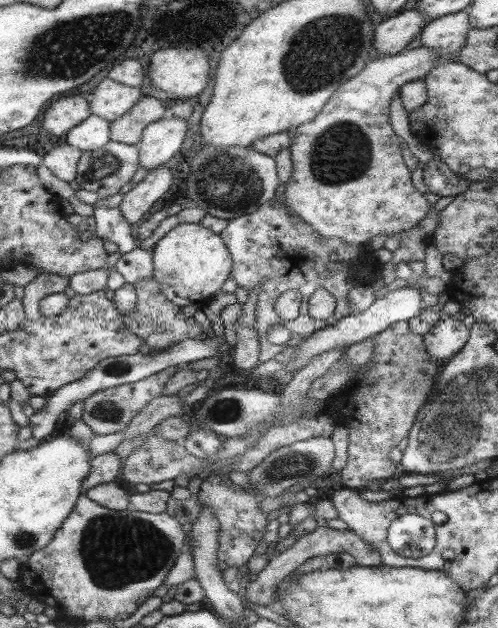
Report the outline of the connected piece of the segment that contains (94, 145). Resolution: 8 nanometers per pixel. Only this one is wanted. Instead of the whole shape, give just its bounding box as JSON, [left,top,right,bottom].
[66,115,111,152]

